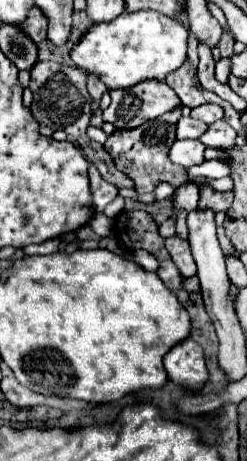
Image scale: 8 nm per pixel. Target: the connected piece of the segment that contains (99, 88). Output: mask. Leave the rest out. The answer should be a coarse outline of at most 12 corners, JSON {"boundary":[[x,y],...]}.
{"boundary":[[87,74],[87,90],[95,102],[107,88],[97,76]]}

